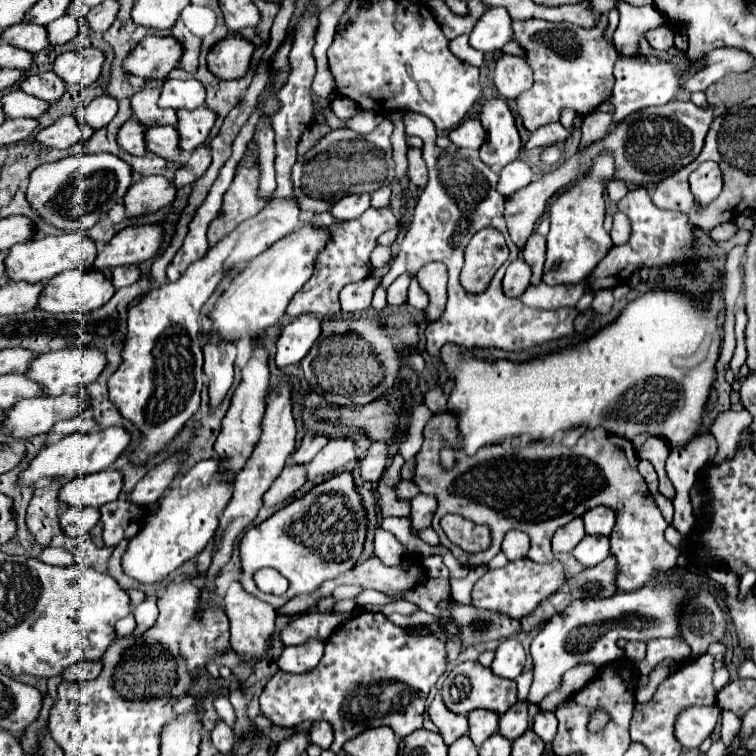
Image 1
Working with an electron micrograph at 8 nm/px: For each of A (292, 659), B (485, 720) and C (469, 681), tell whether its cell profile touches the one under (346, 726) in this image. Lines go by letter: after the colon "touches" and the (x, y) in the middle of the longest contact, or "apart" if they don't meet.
A: touches (306, 671)
B: apart
C: touches (443, 676)

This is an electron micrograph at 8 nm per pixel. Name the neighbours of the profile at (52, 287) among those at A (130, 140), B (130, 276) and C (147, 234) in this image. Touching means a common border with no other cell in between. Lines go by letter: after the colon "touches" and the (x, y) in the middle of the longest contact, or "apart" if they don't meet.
A: apart
B: touches (109, 280)
C: touches (101, 268)

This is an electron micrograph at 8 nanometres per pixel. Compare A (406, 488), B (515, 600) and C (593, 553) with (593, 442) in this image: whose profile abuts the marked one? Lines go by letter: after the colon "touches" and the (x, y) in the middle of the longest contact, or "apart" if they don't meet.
A: touches (417, 486)
B: touches (539, 562)
C: touches (609, 546)

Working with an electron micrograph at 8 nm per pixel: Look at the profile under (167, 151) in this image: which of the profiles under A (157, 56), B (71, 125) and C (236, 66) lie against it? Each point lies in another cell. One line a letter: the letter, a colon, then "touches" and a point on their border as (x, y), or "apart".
A: apart
B: apart
C: apart

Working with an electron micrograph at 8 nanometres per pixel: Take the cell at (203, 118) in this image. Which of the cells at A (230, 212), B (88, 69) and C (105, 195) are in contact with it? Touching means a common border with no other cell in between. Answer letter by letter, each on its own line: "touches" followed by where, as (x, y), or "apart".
A: apart
B: apart
C: apart

